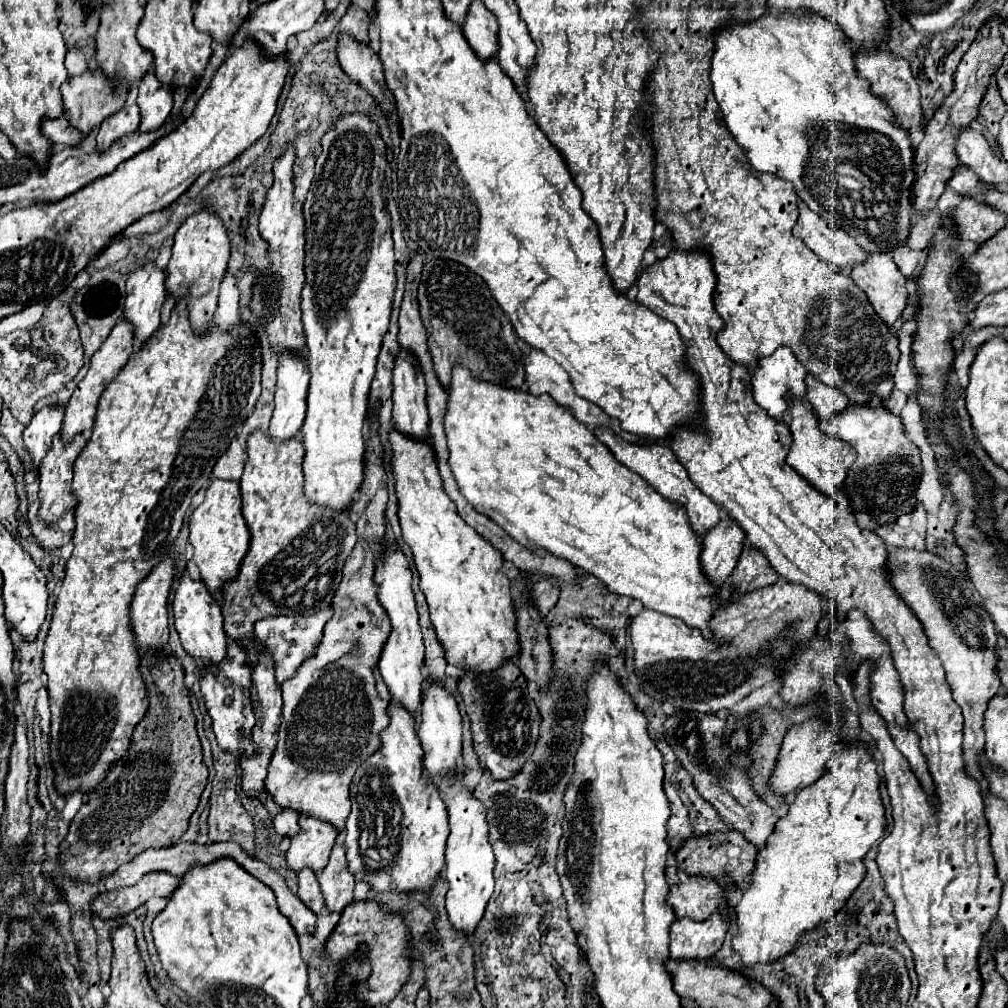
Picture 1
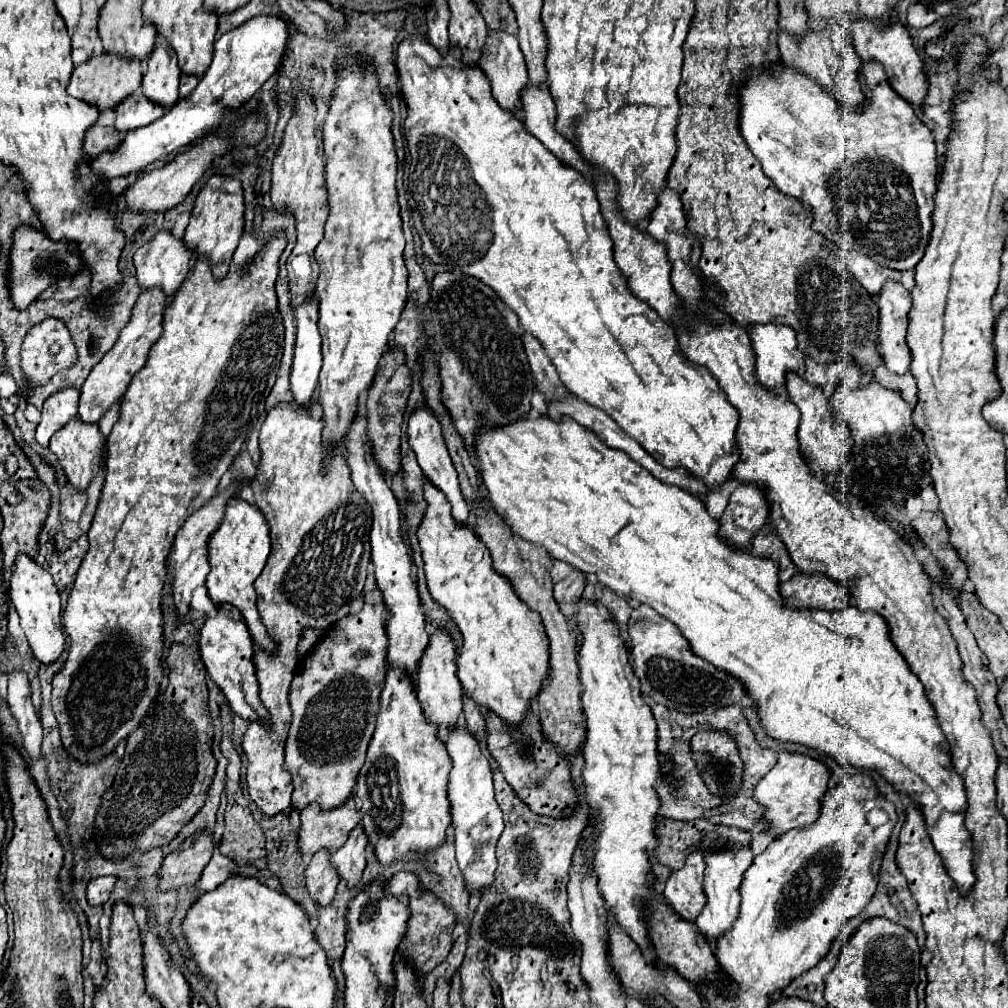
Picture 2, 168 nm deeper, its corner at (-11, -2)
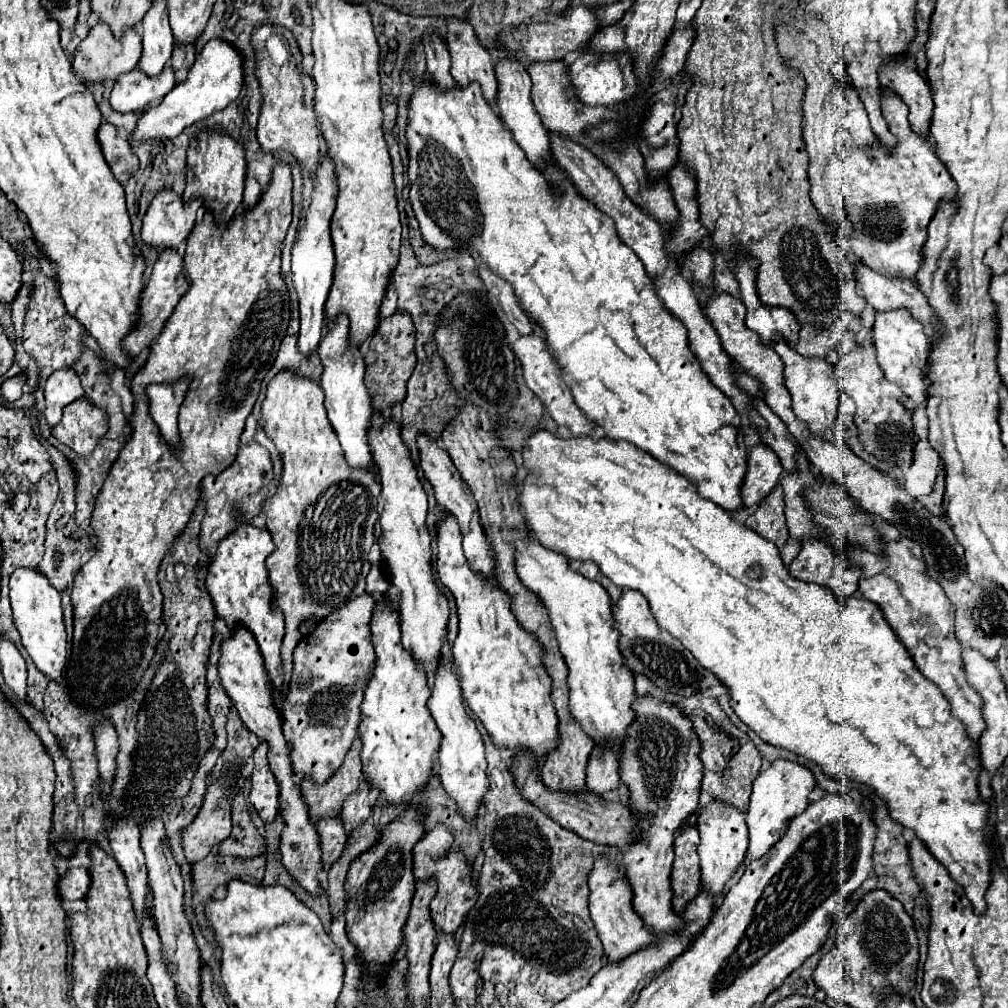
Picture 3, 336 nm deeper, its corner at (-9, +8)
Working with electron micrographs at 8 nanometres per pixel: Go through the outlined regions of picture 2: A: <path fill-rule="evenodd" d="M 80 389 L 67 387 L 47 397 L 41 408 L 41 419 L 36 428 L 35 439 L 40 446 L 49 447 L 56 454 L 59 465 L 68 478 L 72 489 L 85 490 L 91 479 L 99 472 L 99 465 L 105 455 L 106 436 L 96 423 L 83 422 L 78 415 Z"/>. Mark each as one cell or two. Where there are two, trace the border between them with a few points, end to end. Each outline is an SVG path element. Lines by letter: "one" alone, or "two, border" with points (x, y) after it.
A: two, border (78, 415), (72, 417), (50, 438), (48, 446)

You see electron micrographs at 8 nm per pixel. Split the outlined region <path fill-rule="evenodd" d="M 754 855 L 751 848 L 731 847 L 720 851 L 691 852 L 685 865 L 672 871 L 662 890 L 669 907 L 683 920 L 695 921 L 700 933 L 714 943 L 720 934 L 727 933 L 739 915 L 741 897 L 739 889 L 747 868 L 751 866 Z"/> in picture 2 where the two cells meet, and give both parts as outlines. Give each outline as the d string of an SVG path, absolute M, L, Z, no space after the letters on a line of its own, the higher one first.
M749 845L742 846L742 848L731 847L704 853L703 892L707 902L704 903L701 914L694 921L700 933L704 934L704 937L707 937L712 944L720 934L727 933L727 930L731 929L739 915L741 900L739 889L746 870L751 866L753 859L754 855Z
M691 852L685 865L672 871L662 890L669 907L683 920L694 922L707 902L703 892L704 852Z

